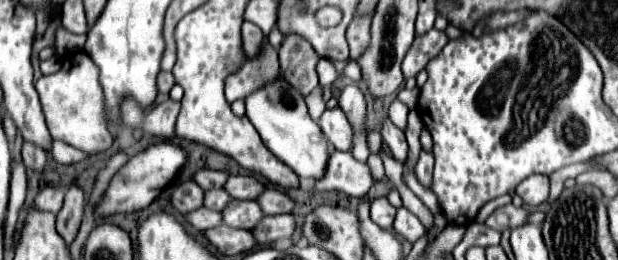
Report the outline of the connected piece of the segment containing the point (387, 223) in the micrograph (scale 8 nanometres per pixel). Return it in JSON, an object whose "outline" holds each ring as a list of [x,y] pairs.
{"outline":[[[376,198],[376,200],[372,200],[370,218],[372,218],[380,228],[384,228],[384,230],[392,228],[394,216],[396,216],[396,208],[388,202],[388,198]]]}

